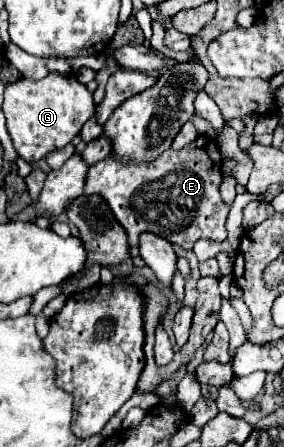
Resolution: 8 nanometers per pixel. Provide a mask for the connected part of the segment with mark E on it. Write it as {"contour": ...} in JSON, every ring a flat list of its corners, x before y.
{"contour":[[201,135,181,151,169,149,157,161,145,163,145,167,117,163,109,157,95,163,87,171,83,195,89,197,99,193,105,199,109,211,125,229,129,247,137,247,137,235,141,235,141,231,153,231,155,235,191,251,199,239,227,239,225,221,229,207,223,203,219,193,219,169,221,155,217,143]]}

